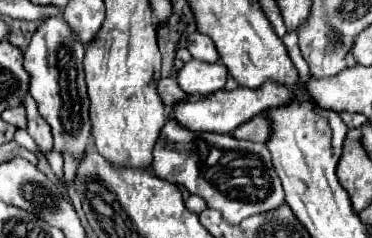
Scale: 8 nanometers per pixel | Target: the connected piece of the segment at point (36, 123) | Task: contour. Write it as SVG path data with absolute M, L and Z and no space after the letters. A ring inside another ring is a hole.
M29 96L29 98L25 98L23 106L27 108L27 120L29 120L27 132L29 132L29 136L35 140L35 144L39 146L39 150L43 154L51 152L53 150L53 136L51 136L51 130L49 130L49 124L37 114L37 104Z

